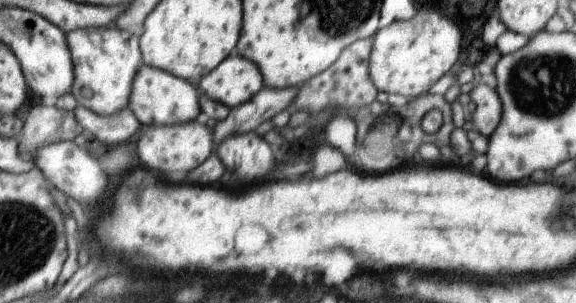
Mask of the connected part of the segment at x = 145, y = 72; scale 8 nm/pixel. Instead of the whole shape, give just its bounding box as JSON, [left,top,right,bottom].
[127,63,200,127]

